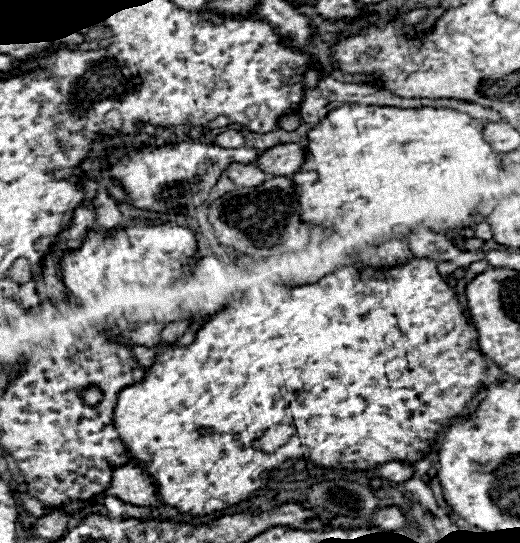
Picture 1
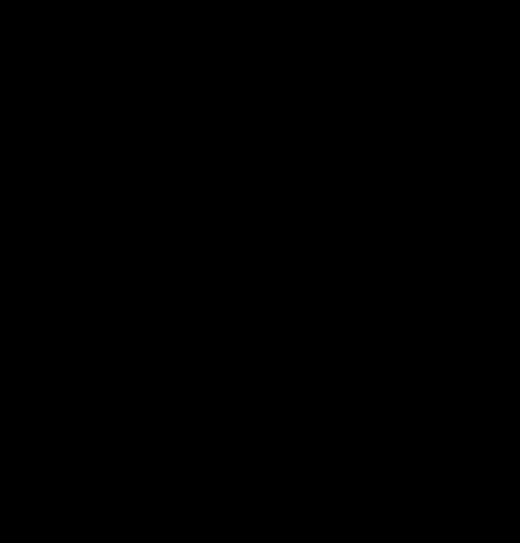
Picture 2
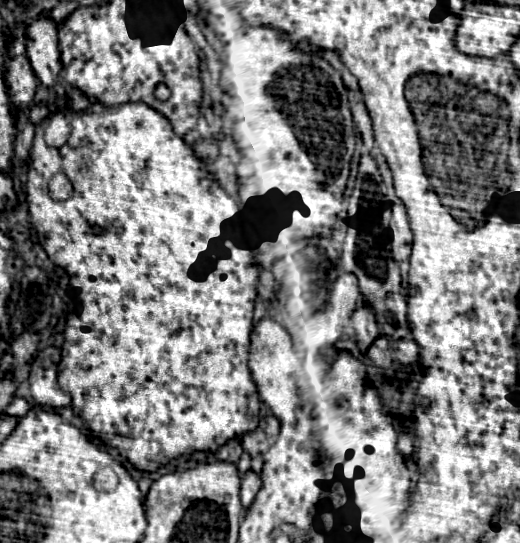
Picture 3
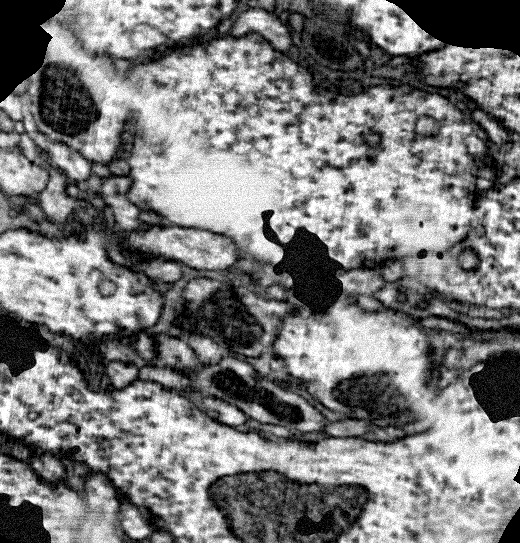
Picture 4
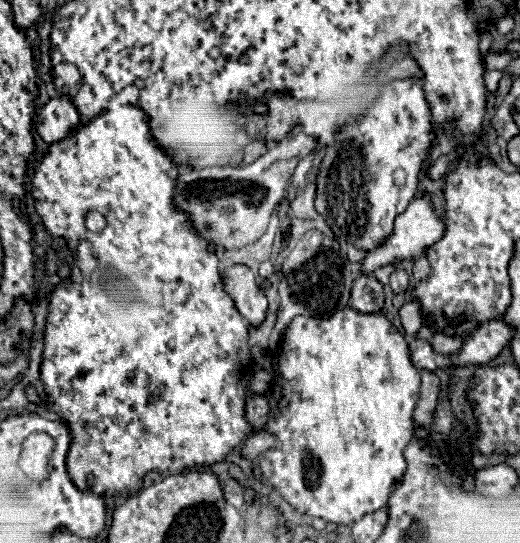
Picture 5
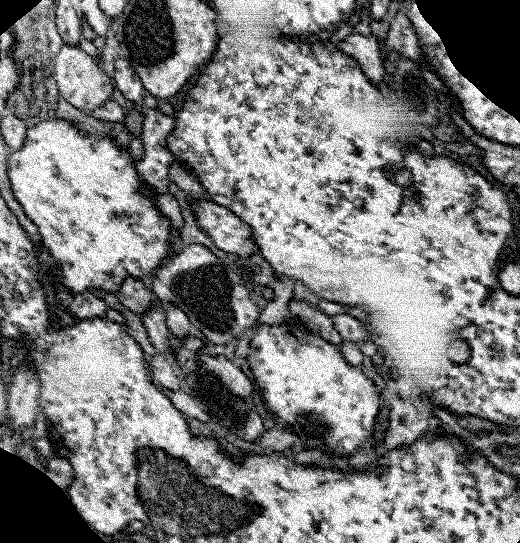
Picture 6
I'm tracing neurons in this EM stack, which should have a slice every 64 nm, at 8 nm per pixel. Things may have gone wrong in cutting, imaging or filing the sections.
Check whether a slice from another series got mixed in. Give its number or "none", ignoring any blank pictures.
none

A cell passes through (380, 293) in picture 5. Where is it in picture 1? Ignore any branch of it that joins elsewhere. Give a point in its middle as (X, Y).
(282, 159)

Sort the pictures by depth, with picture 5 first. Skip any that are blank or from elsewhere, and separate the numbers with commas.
5, 1, 6, 4, 3

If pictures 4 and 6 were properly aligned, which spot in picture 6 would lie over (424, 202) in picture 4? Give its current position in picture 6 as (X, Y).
(440, 281)

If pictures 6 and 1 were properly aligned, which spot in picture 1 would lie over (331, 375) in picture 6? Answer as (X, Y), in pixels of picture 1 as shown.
(128, 281)

